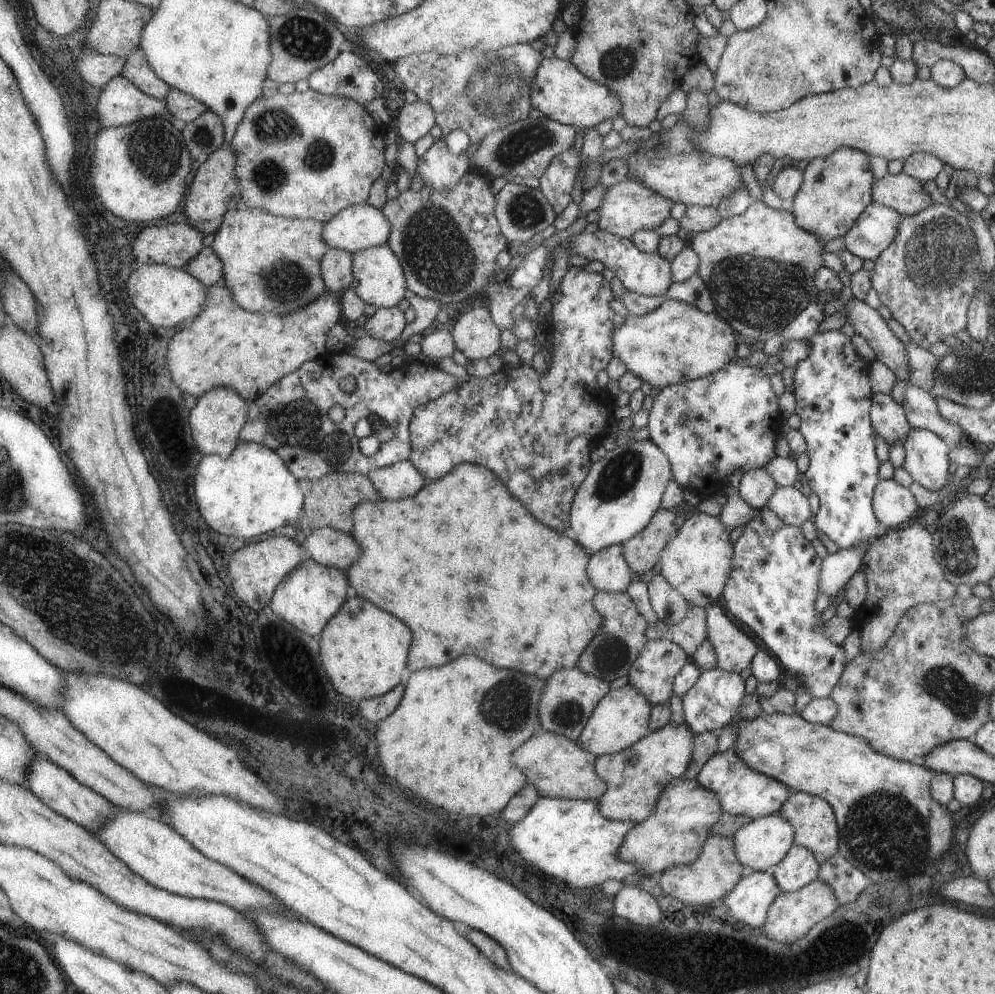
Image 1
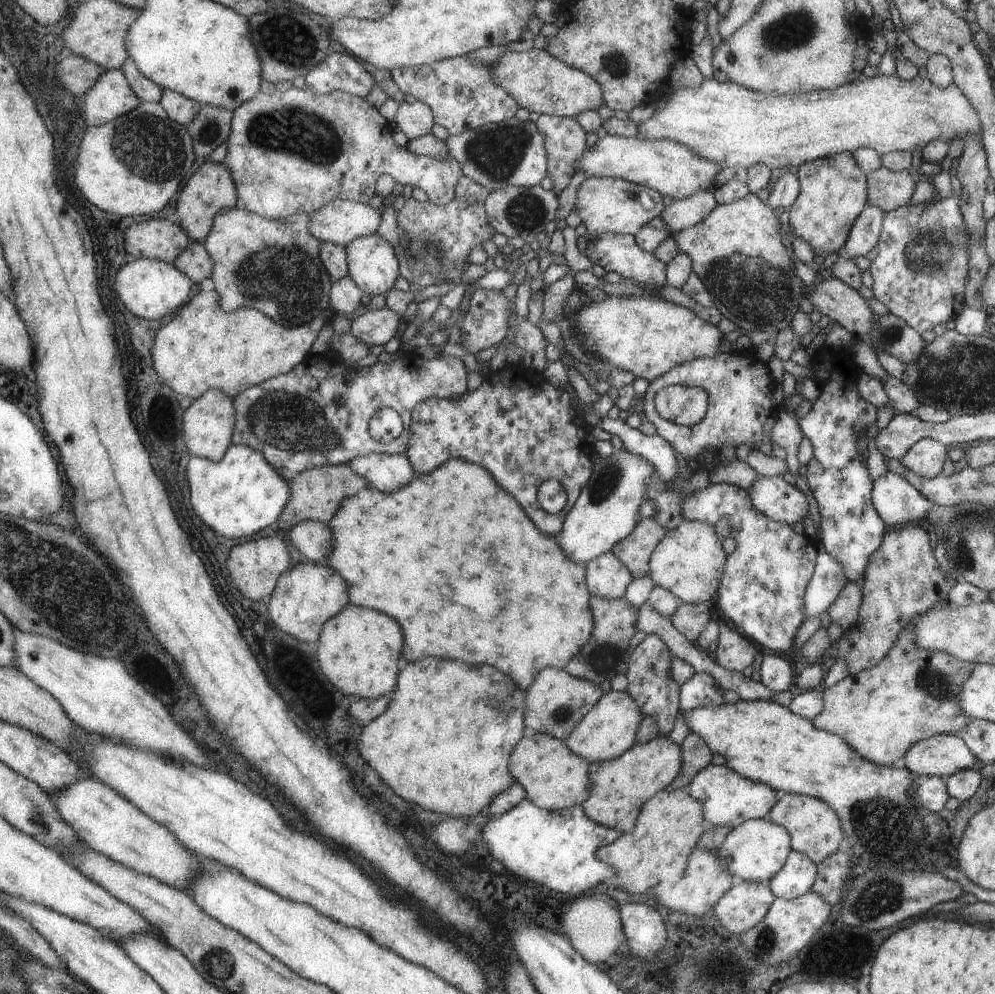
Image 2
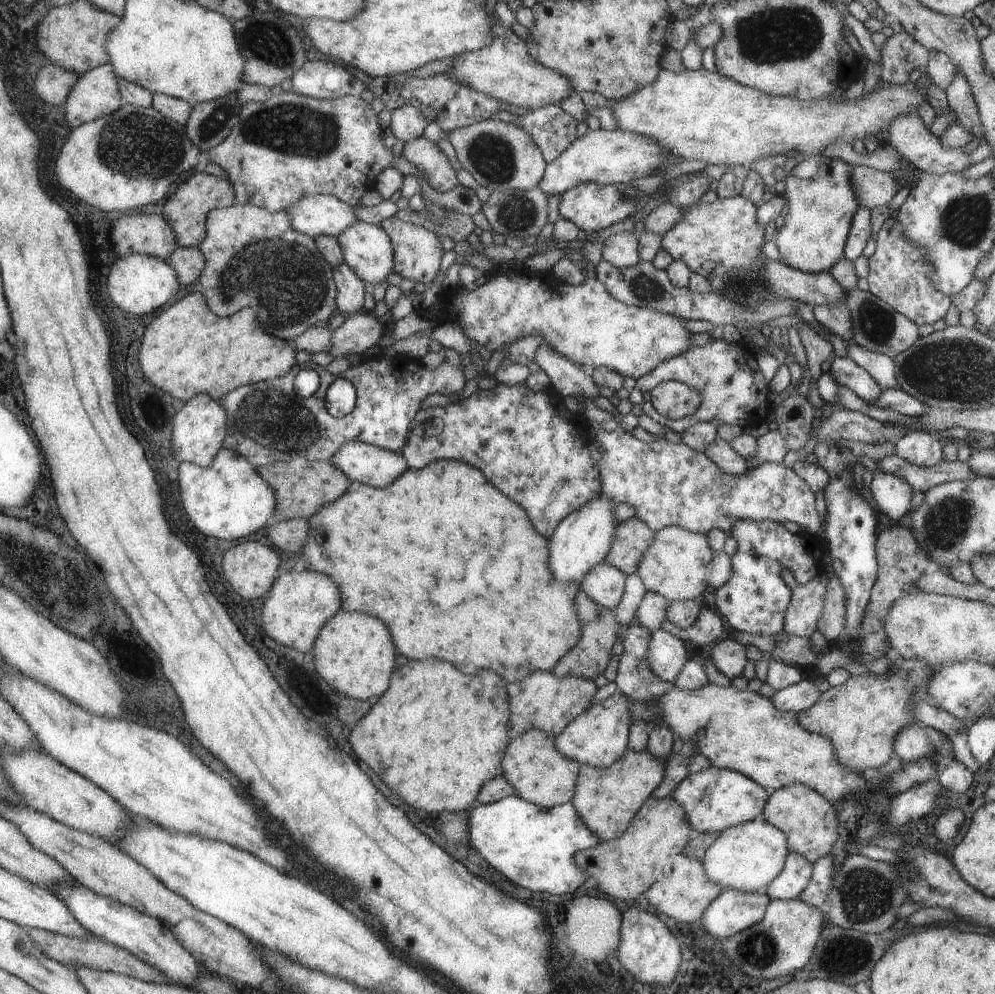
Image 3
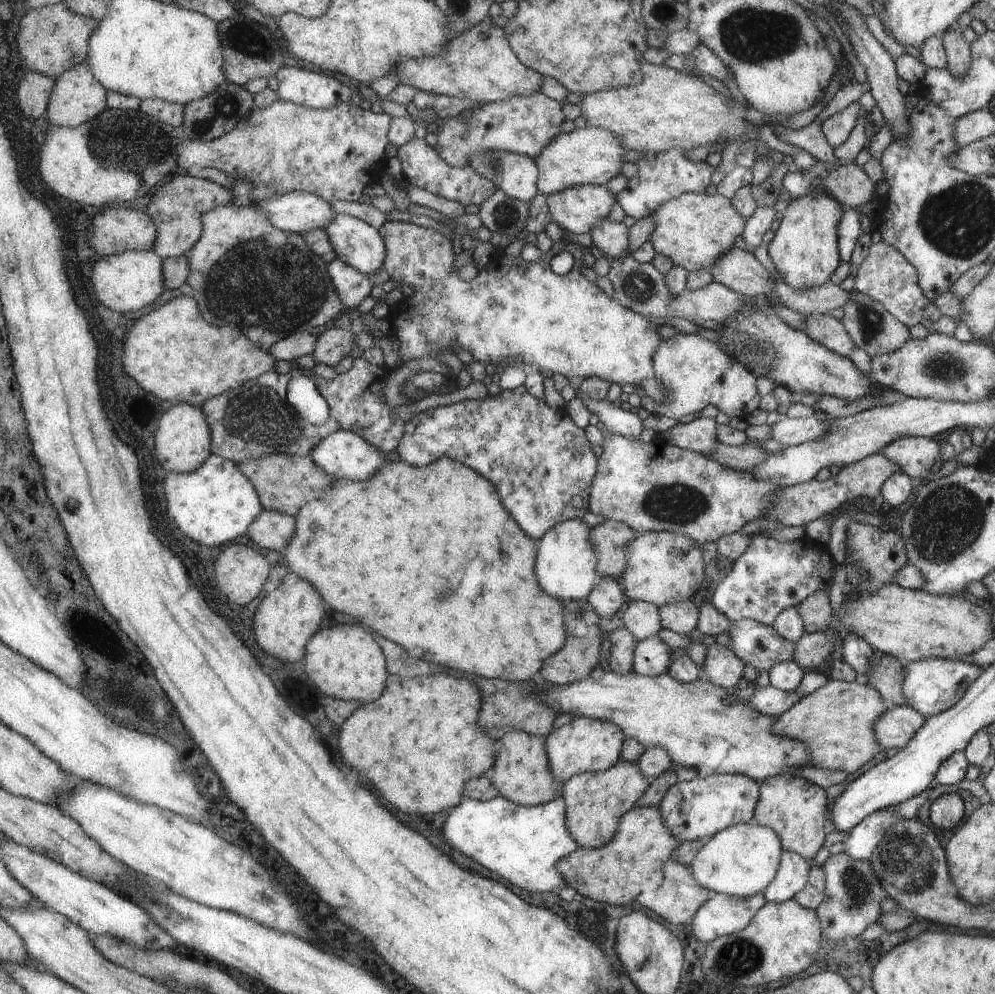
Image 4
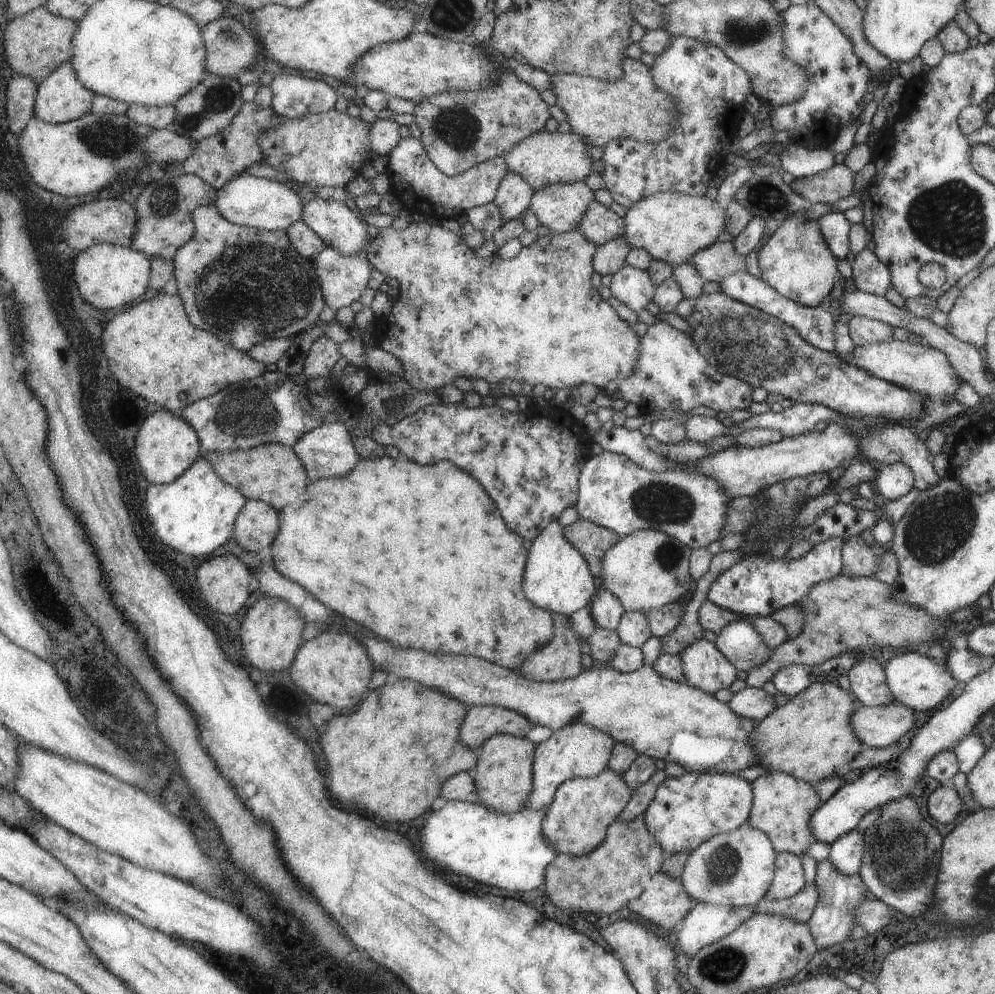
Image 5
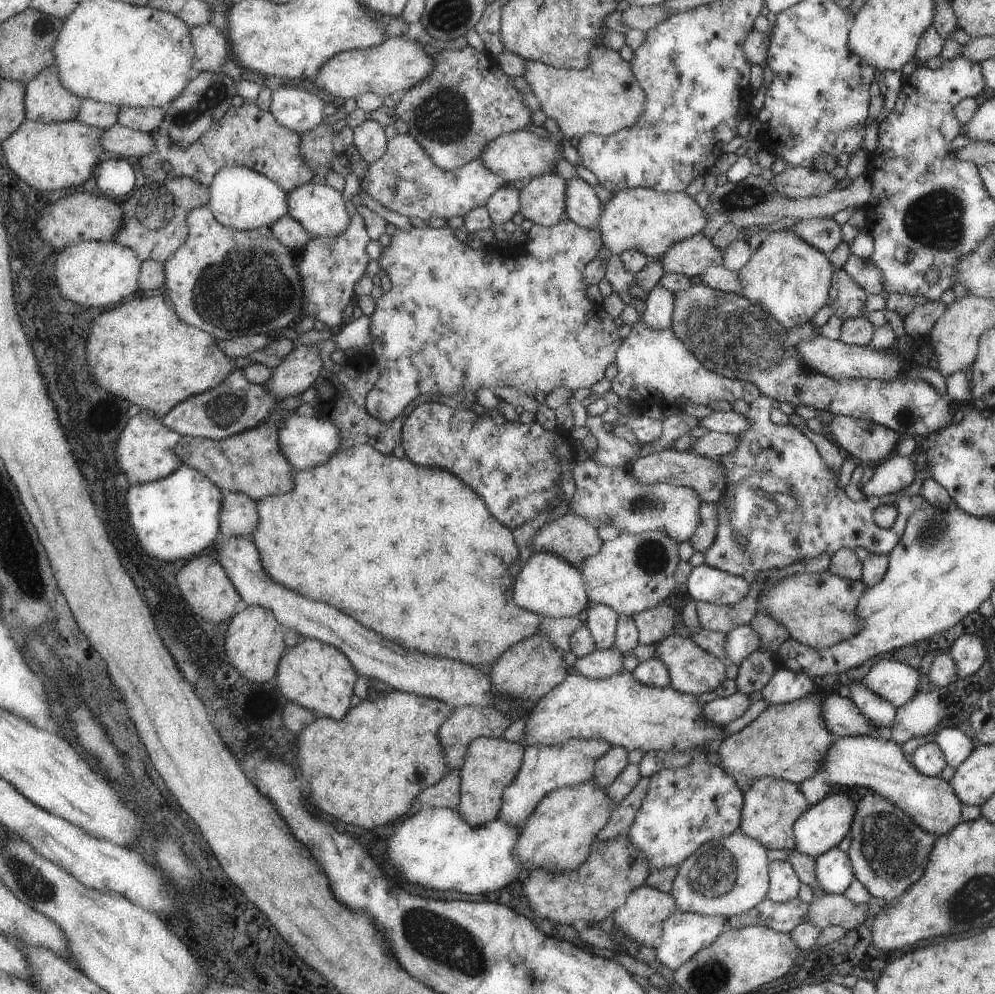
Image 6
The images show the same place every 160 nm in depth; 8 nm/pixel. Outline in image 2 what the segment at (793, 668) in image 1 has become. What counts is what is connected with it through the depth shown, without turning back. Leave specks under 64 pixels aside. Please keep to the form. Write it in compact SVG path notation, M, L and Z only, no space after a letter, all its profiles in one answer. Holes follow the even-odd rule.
M603 417L596 425L603 432L617 436L623 443L623 448L629 452L647 459L665 483L669 483L675 476L677 468L675 452L659 435L643 435L639 429L630 428L625 421L608 417ZM709 482L703 490L687 495L681 508L684 521L715 523L723 520L735 540L717 591L717 606L725 618L755 644L792 657L793 636L805 620L803 592L815 564L811 538L795 533L789 525L769 520L753 508L746 490L727 483Z

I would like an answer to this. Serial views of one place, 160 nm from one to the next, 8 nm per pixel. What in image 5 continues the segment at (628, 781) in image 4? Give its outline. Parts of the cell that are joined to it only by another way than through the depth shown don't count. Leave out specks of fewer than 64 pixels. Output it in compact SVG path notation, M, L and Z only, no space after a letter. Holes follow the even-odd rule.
M609 768L592 777L566 780L556 788L552 803L546 807L540 824L541 832L545 840L556 848L557 854L587 854L603 842L607 828L616 821L616 816L624 810L630 798L631 789L625 784L623 776Z

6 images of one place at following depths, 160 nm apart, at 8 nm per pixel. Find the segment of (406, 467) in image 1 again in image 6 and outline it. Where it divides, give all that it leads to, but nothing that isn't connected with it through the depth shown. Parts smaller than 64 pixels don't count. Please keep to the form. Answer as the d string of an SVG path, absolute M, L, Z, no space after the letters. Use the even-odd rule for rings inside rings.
M292 413L281 426L279 441L281 452L285 454L285 458L289 460L290 464L297 466L299 470L307 470L307 468L325 464L333 456L333 452L339 450L341 430L327 418L313 418Z

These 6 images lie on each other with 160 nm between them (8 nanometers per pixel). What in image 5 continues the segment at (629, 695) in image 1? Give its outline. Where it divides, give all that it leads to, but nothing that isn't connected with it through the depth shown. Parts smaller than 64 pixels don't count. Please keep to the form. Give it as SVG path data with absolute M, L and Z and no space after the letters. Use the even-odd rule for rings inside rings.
M581 721L567 723L549 738L539 742L532 760L532 792L526 808L539 810L552 803L556 788L566 780L579 777L592 777L607 768L612 748L616 742L608 733L591 728Z

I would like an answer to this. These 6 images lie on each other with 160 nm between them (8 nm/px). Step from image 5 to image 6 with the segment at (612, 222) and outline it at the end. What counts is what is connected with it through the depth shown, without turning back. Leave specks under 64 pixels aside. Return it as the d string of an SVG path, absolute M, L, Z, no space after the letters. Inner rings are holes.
M573 177L565 180L565 200L564 218L581 228L597 229L603 205L587 182Z

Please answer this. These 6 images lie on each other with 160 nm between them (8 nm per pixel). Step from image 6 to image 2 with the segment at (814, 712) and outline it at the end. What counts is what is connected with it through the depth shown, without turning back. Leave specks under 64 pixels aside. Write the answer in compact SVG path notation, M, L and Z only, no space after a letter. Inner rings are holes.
M914 615L899 632L892 648L875 666L849 673L831 687L821 687L824 707L812 724L842 737L860 757L873 764L890 766L912 744L937 733L961 735L971 720L961 710L958 696L975 664L943 651L919 648L912 631L917 618Z

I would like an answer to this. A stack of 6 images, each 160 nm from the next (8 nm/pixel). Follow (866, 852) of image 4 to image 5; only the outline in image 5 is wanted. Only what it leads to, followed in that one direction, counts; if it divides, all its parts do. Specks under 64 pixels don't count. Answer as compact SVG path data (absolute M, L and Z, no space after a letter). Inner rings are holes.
M851 830L830 844L829 856L832 867L844 875L858 874L864 849L864 831Z

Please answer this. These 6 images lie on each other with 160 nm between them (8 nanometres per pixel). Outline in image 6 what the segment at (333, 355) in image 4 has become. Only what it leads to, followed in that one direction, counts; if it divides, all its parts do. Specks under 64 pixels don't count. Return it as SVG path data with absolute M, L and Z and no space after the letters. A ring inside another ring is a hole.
M298 344L283 358L283 364L273 368L271 377L264 383L278 401L299 395L318 383L323 370L321 352L315 345Z

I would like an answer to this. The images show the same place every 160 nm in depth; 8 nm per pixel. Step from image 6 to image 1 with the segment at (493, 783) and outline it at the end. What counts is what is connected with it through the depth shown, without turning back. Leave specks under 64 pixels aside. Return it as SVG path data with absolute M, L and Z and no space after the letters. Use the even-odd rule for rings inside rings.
M535 732L517 752L513 752L512 759L528 776L528 784L535 786L540 797L598 800L607 788L604 780L596 775L594 754L556 733Z

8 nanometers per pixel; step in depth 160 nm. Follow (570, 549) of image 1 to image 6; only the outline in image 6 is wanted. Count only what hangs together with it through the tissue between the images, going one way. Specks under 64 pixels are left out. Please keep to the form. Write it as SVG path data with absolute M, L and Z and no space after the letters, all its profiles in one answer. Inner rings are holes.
M361 444L351 448L341 446L337 452L333 452L333 456L325 464L319 464L313 470L297 472L293 492L285 496L270 495L260 499L257 501L257 508L261 512L261 524L259 524L259 530L253 534L255 538L252 536L252 539L259 550L265 572L273 580L279 580L287 588L311 600L321 600L331 606L337 606L345 614L359 620L363 626L381 632L385 638L405 648L419 650L425 654L435 654L435 658L445 656L457 662L461 660L473 665L489 664L491 668L493 664L497 664L501 656L505 655L506 651L509 651L509 648L529 639L529 636L536 633L537 628L540 627L541 617L521 608L513 594L513 584L516 584L517 574L522 570L519 562L521 554L513 532L493 516L485 500L474 492L471 486L447 470L423 468L412 463L408 458L395 458L394 454L379 452L371 444Z

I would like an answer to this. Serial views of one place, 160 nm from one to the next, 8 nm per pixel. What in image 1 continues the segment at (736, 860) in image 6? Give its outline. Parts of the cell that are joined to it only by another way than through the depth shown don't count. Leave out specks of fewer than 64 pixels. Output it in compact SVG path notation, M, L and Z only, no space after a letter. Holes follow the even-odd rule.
M776 813L751 819L732 837L736 860L741 868L770 871L793 846L795 830Z

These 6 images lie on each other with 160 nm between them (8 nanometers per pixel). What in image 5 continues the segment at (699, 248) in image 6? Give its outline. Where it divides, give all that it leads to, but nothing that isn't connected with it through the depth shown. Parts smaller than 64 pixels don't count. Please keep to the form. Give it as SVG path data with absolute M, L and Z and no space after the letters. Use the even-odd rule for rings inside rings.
M717 241L697 251L689 264L697 269L704 281L717 283L730 274L746 272L745 257L736 252L731 241Z

